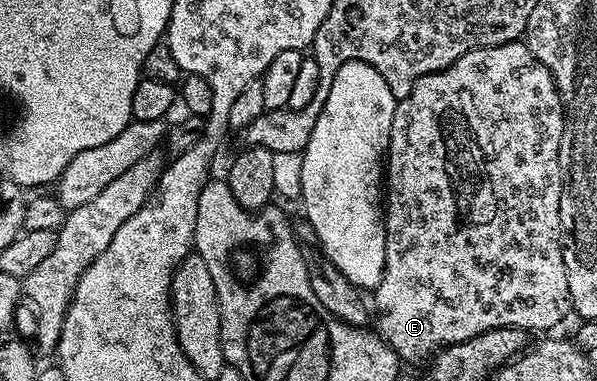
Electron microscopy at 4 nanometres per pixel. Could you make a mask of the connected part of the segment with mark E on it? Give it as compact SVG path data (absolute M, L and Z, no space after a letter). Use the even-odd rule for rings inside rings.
M512 40L509 44L503 46L491 46L490 48L480 48L479 50L471 50L467 54L463 54L463 58L459 58L451 66L447 66L441 72L432 72L423 78L419 78L419 82L415 82L415 90L411 90L411 94L407 94L407 98L397 101L397 109L395 110L395 118L391 122L391 138L389 139L389 150L387 153L387 171L384 173L383 180L387 185L387 191L383 196L383 215L385 218L385 269L383 270L383 278L379 282L379 286L372 289L373 296L372 307L375 309L375 325L376 331L382 340L392 348L395 355L402 361L405 360L409 364L417 364L420 360L428 361L430 357L441 351L441 349L458 344L459 342L467 342L471 338L475 338L479 334L483 334L487 330L495 330L496 328L524 328L526 330L534 330L533 328L553 328L556 324L561 324L565 320L565 315L570 315L573 307L573 299L571 298L571 290L567 290L567 266L563 266L563 258L561 257L561 223L559 222L559 198L561 197L561 167L559 166L559 146L561 145L561 132L565 129L565 107L559 98L559 90L553 81L553 75L547 70L547 66L543 66L543 62L539 62L535 58L535 54L531 54L531 50L521 40Z

